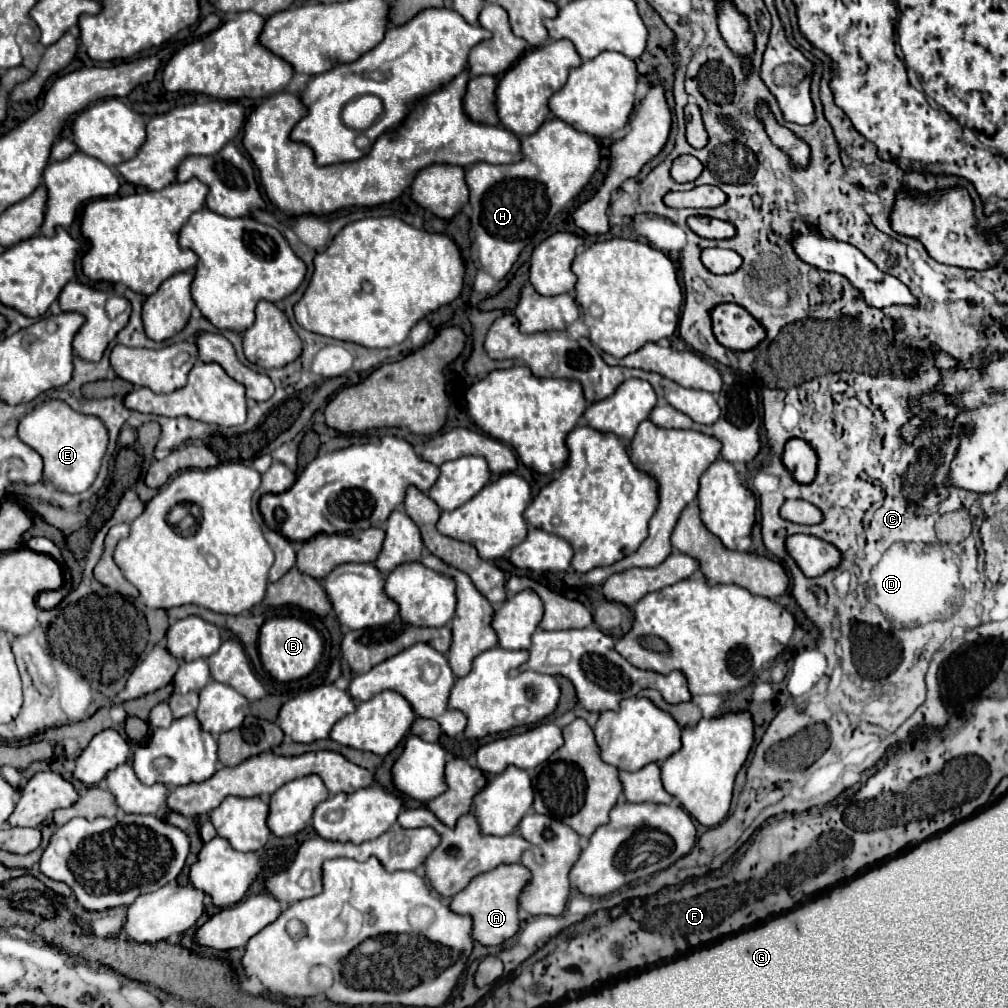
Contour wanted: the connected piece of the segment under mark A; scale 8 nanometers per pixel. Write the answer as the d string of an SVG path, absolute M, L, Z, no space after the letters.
M522 863L498 865L492 871L476 875L460 893L450 901L450 909L460 915L470 915L474 921L472 939L482 945L500 945L518 931L518 897L530 881L530 871Z

